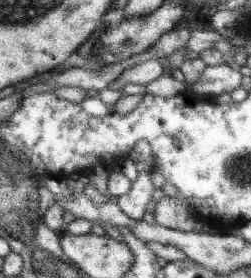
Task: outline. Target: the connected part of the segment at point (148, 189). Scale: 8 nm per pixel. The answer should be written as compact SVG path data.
M155 164L142 165L140 168L141 171L128 193L114 198L123 213L134 220L144 217L146 206L150 203L156 190L153 184L153 172L157 169Z

